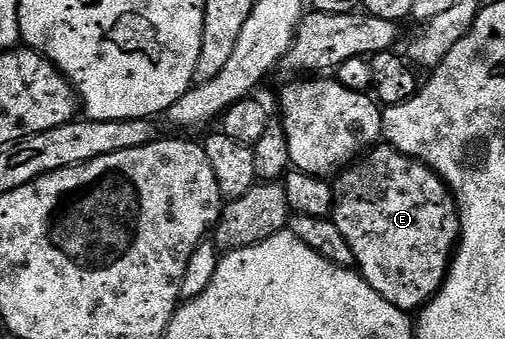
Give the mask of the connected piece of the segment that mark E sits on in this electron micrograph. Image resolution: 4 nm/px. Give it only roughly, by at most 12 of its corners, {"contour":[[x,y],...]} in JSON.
{"contour":[[374,147],[333,184],[361,277],[410,314],[461,215],[422,160]]}

